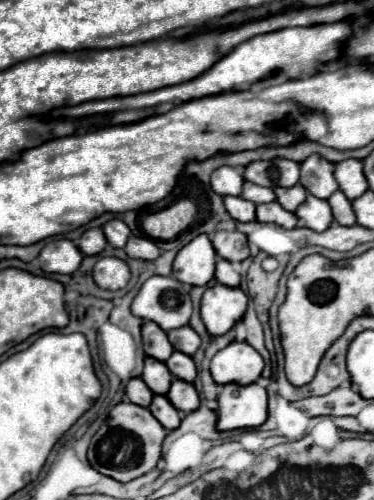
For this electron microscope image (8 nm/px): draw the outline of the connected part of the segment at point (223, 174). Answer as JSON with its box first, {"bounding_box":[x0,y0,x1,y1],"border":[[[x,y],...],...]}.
{"bounding_box":[211,166,243,196],"border":[[[219,166],[213,174],[211,174],[211,188],[219,194],[219,196],[239,196],[243,190],[243,174],[239,168],[233,166]]]}

